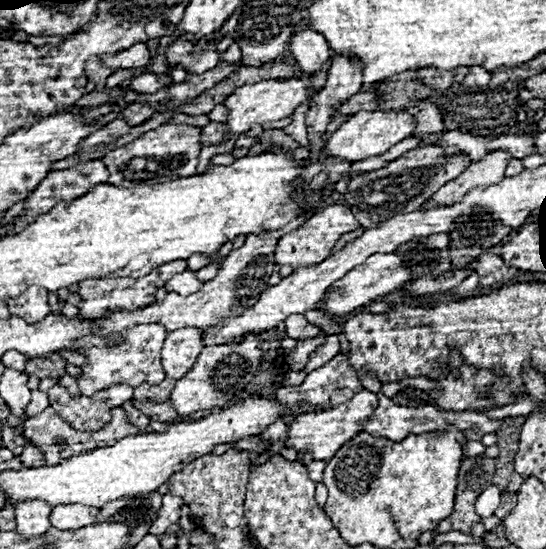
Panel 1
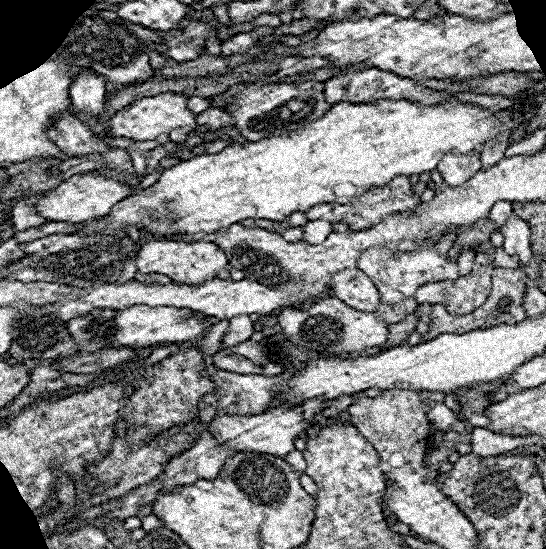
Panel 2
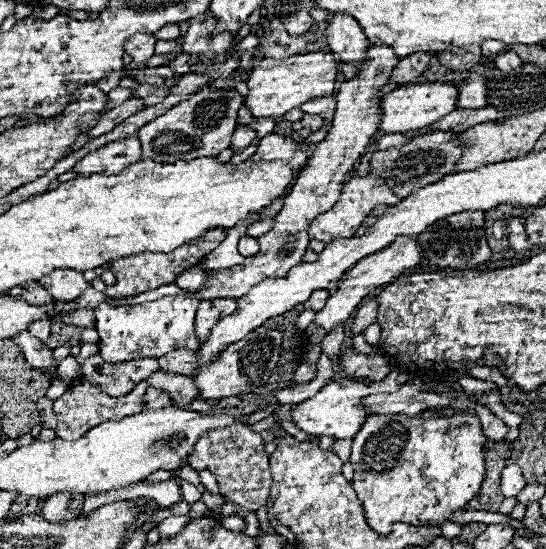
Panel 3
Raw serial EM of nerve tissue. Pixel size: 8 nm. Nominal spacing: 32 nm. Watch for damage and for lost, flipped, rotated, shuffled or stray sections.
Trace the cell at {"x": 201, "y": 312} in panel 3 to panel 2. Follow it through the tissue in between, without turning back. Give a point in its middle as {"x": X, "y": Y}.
{"x": 353, "y": 288}

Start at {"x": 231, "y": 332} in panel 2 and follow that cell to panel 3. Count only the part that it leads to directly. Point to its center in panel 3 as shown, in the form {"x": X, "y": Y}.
{"x": 317, "y": 302}

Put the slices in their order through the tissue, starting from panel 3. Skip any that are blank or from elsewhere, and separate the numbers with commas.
3, 1, 2

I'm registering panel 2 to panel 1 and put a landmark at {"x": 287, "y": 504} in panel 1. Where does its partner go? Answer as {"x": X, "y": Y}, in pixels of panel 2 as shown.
{"x": 341, "y": 473}

